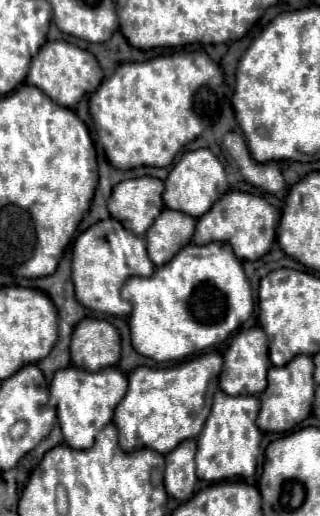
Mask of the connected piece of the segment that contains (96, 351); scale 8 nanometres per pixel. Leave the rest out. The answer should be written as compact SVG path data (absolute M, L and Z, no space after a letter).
M84 318L74 328L70 352L72 364L88 372L116 366L120 360L120 334L106 320Z

